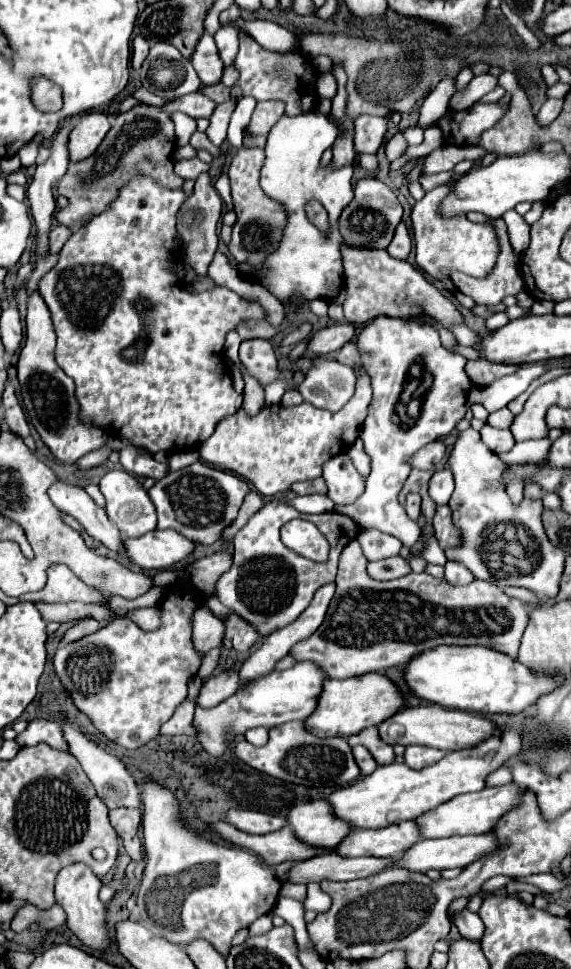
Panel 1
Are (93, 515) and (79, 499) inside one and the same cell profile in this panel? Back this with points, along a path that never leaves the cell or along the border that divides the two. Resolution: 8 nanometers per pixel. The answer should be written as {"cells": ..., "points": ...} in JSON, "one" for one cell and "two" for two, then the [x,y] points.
{"cells":"one","points":[[85,508]]}

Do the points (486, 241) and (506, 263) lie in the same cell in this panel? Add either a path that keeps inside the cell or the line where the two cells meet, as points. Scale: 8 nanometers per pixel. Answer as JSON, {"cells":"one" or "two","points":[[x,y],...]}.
{"cells":"two","points":[[461,272],[473,278],[483,279],[496,268],[500,252],[500,242],[498,234],[495,233],[494,224]]}

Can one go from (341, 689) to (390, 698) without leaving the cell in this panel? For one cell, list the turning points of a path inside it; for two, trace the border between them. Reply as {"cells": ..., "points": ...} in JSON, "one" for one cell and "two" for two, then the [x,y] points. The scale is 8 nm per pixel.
{"cells":"one","points":[[367,703]]}

